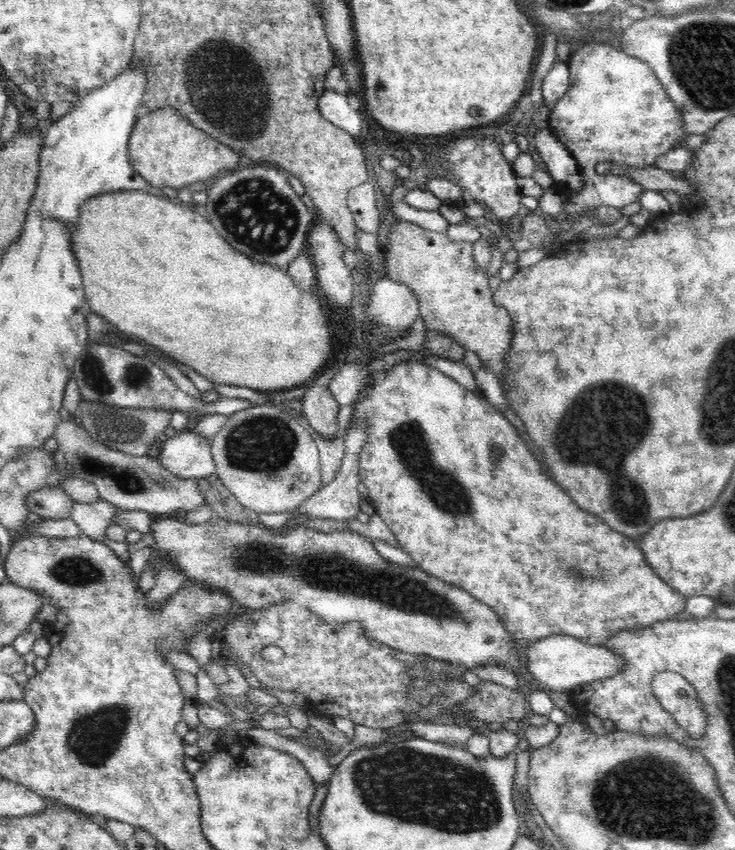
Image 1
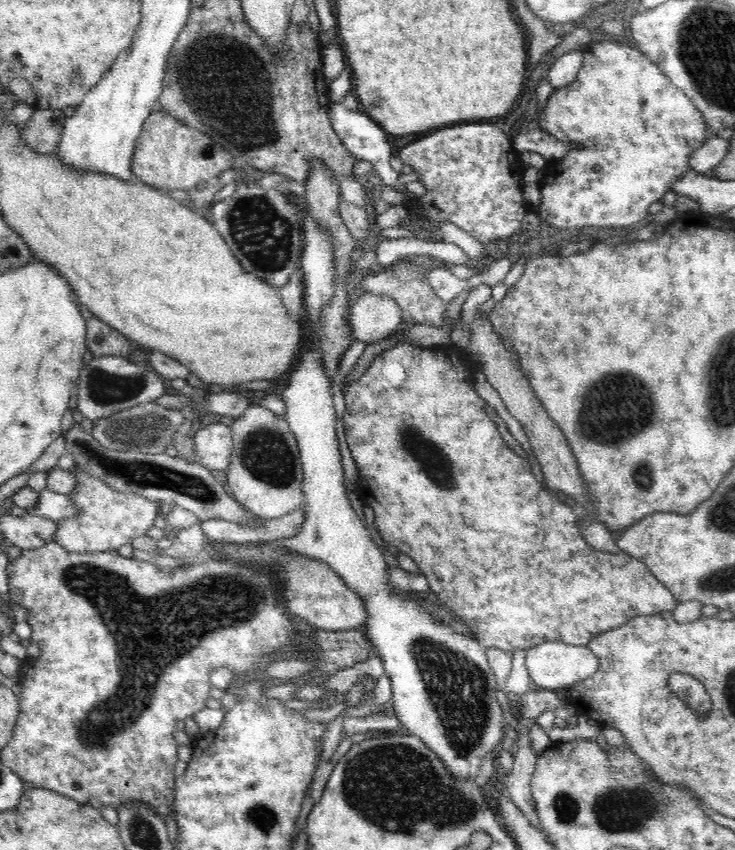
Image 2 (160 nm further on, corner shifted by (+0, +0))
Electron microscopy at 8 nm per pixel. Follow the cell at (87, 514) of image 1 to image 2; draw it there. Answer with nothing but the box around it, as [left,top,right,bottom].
[25,487,79,522]

